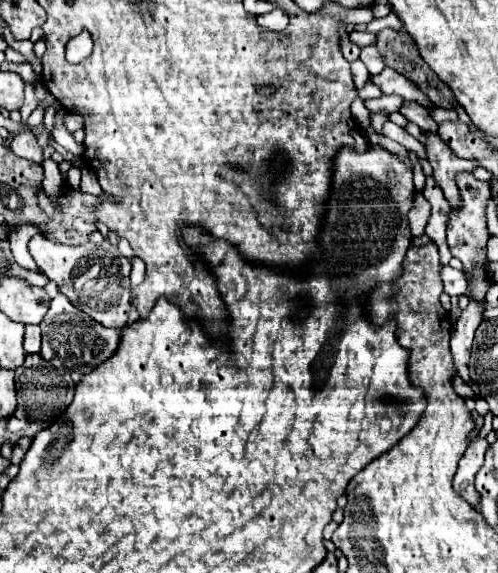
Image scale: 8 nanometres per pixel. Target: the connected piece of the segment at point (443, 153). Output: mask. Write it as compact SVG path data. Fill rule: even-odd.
M426 134L426 136L428 136L428 142L426 142L428 162L434 168L434 180L438 188L444 192L444 198L448 200L450 206L460 204L460 194L458 194L454 178L458 172L478 168L478 164L476 160L458 158L438 134Z

